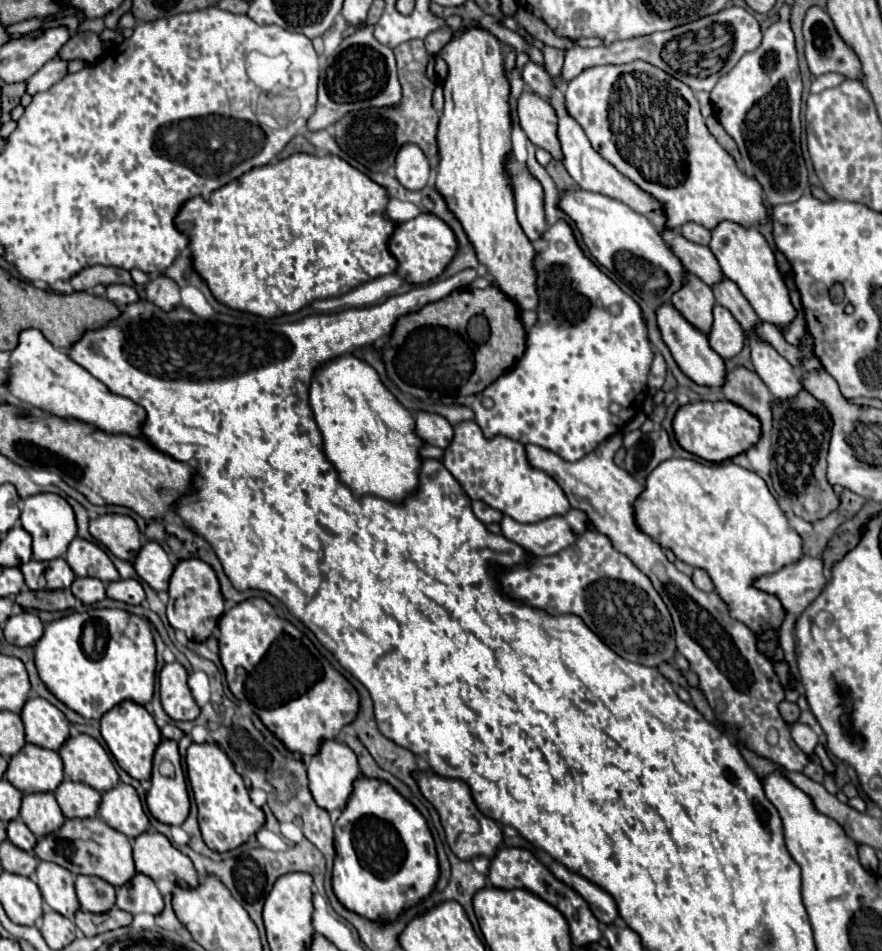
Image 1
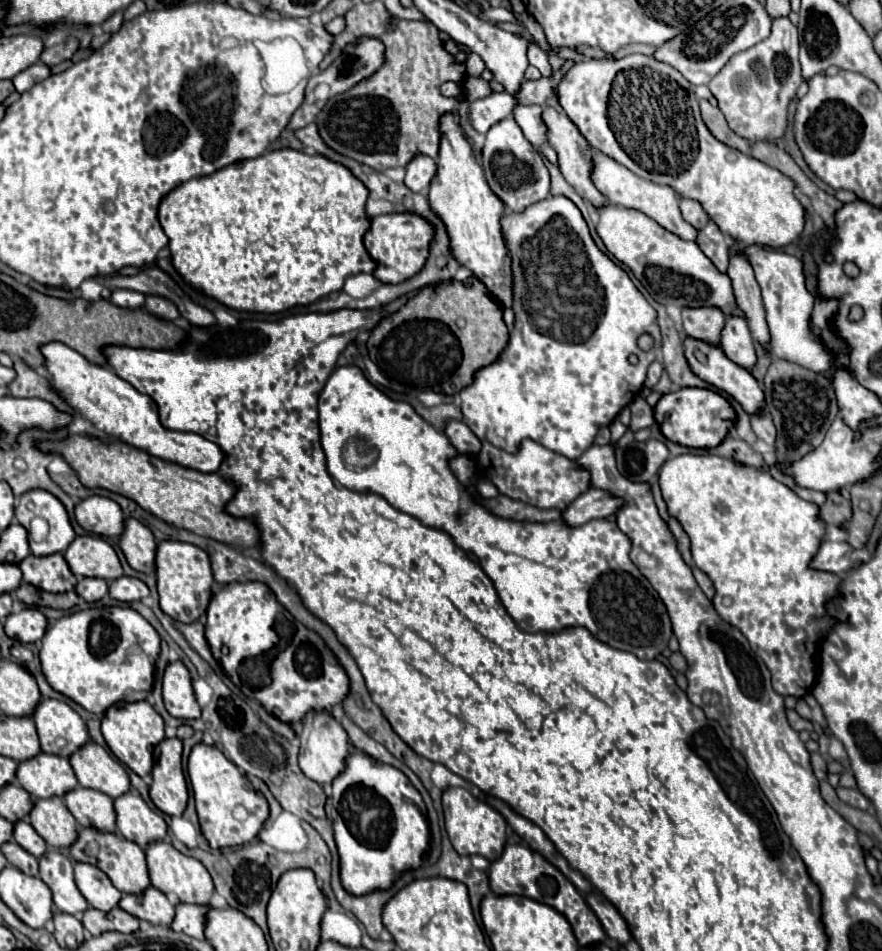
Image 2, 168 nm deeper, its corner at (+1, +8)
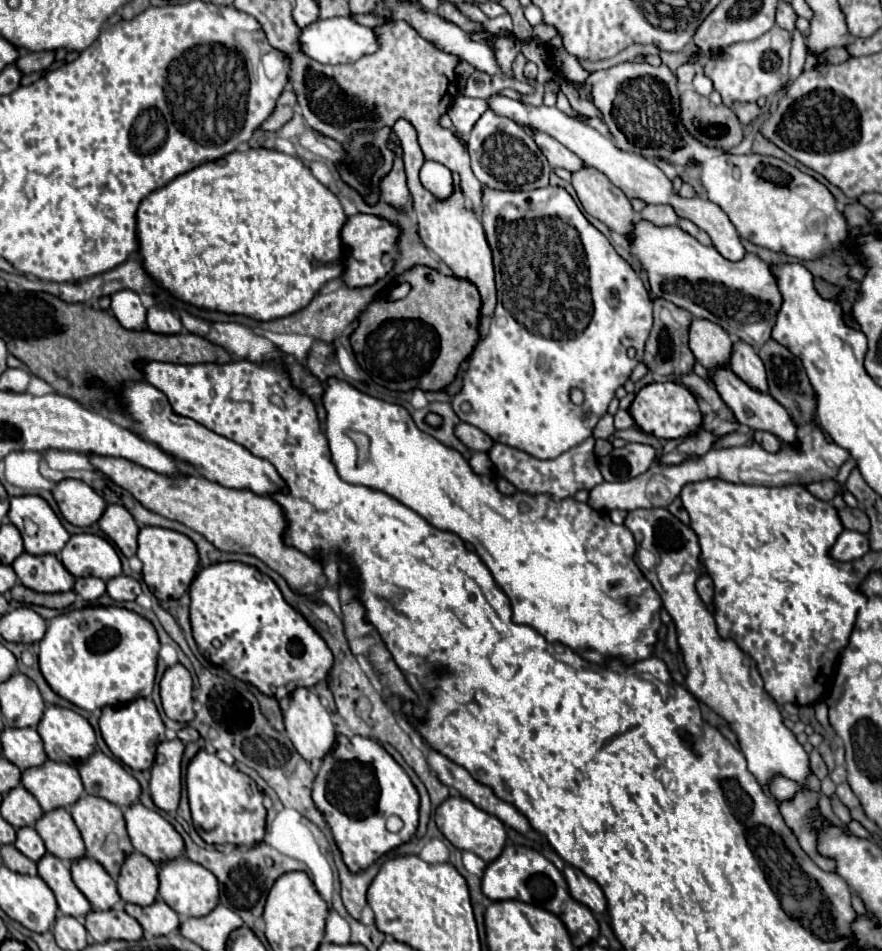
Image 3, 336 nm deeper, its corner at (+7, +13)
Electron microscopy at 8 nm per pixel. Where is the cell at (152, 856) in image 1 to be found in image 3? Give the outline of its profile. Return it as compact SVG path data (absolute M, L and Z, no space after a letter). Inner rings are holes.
M177 858L177 860L173 860L165 866L159 866L159 876L161 876L159 896L179 916L187 916L187 918L207 916L219 902L217 878L207 868L203 868L201 864L191 862L189 858Z

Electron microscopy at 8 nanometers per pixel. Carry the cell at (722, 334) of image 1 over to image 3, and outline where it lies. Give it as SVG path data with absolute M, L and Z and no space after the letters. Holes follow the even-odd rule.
M735 342L733 346L733 360L729 360L731 370L753 390L757 392L769 392L767 376L765 376L765 366L757 352L749 348L749 344Z

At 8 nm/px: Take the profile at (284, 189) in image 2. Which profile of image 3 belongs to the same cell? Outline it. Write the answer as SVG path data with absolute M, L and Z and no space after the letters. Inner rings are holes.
M249 148L245 152L225 154L223 158L215 160L215 162L205 162L205 164L177 176L167 186L157 188L149 196L145 196L139 204L139 208L137 208L137 240L139 240L139 254L143 258L145 272L163 290L167 290L173 296L177 296L179 300L183 300L187 304L193 304L197 308L203 308L203 310L215 310L215 312L225 312L225 314L241 314L241 316L249 316L249 318L259 320L259 322L267 322L267 320L277 320L277 318L285 318L293 312L299 312L301 308L305 308L305 304L309 304L309 300L317 294L317 290L333 278L341 276L341 280L345 282L347 288L361 288L361 286L375 284L377 280L381 280L393 268L393 260L387 254L395 250L395 244L397 244L397 238L399 238L397 226L389 224L383 218L367 216L367 214L355 214L347 222L345 220L347 218L343 214L343 208L341 208L337 196L329 188L325 188L311 174L311 170L303 166L303 162L297 156L287 156L283 152L267 150L267 148Z

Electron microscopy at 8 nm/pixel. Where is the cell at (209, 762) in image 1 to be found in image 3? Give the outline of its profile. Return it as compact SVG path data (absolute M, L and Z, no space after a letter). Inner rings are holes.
M201 750L201 752L191 760L191 764L189 764L189 768L187 768L187 790L189 790L189 804L191 804L191 814L193 814L193 826L195 826L195 830L199 832L199 836L201 836L207 844L227 844L227 842L231 842L231 844L253 846L253 844L257 844L257 842L263 840L263 836L265 836L265 816L267 816L267 812L265 812L265 806L263 806L263 796L259 794L259 790L255 788L255 784L253 784L253 788L251 788L251 778L249 778L247 774L239 772L239 770L233 768L233 766L227 766L227 764L221 762L215 754L209 754L209 752Z

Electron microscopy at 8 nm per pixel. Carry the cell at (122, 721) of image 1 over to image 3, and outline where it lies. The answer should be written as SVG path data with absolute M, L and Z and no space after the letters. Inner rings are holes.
M137 698L123 706L105 706L99 718L99 728L105 744L131 770L149 770L155 760L155 748L165 740L165 724L155 708L155 704L147 698Z

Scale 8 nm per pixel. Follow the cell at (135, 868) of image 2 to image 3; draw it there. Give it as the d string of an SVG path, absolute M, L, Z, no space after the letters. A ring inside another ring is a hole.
M141 854L129 856L129 860L125 860L125 868L121 868L121 876L117 878L117 888L121 900L127 904L155 904L159 898L157 866Z

